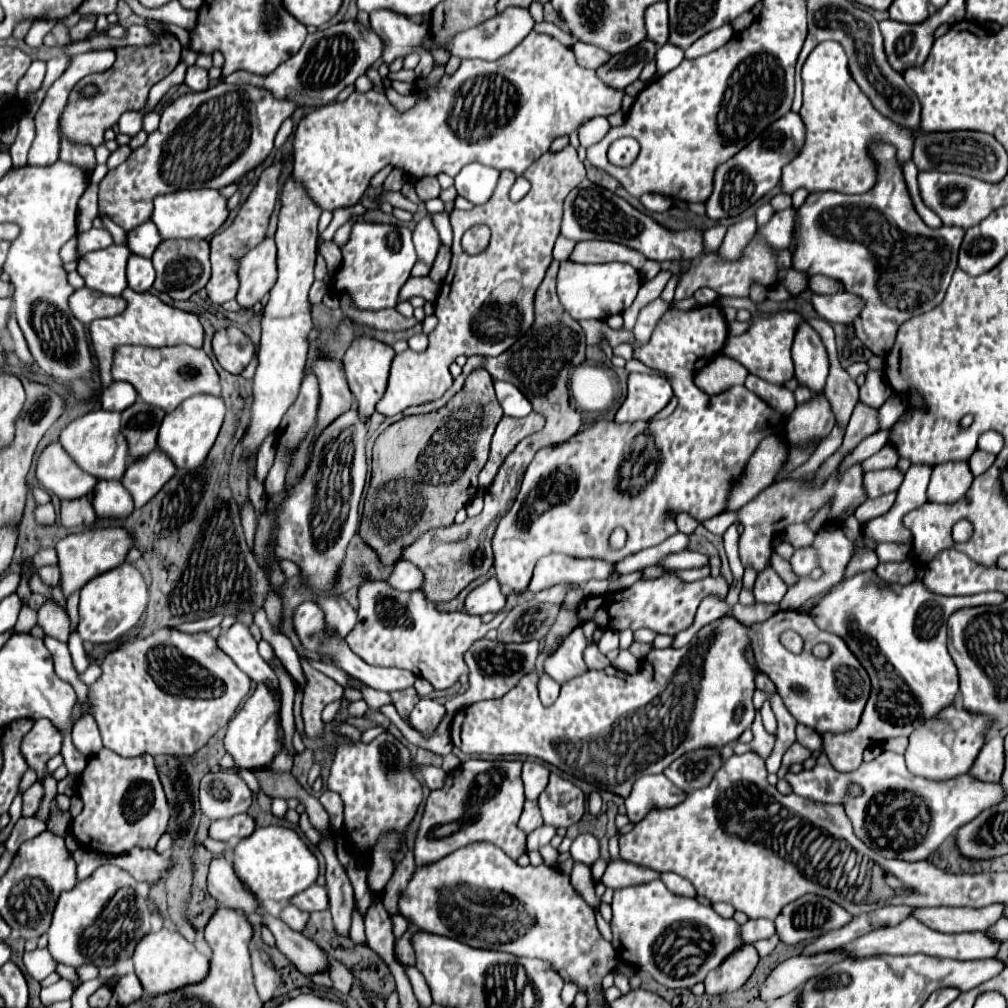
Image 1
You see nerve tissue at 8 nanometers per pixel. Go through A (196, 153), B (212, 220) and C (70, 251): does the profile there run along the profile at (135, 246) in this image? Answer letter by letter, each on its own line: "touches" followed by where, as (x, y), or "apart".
A: touches (139, 225)
B: touches (157, 229)
C: apart

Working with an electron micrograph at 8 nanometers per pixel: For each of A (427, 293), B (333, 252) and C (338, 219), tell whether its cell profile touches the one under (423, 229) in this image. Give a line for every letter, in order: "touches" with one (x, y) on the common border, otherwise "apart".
A: touches (419, 275)
B: apart
C: apart

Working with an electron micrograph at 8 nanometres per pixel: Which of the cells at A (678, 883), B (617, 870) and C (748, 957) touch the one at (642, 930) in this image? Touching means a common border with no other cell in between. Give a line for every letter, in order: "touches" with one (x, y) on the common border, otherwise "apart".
A: touches (674, 892)
B: touches (637, 883)
C: touches (722, 962)

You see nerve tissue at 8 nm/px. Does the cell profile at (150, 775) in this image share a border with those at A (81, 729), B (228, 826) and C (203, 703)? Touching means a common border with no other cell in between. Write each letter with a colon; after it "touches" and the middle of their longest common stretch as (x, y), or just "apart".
A: touches (95, 753)
B: apart
C: touches (126, 757)

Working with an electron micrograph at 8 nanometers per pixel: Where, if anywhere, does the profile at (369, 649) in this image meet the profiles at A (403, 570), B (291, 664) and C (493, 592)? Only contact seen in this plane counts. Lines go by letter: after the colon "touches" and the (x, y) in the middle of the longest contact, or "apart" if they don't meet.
A: touches (400, 590)
B: apart
C: touches (471, 614)

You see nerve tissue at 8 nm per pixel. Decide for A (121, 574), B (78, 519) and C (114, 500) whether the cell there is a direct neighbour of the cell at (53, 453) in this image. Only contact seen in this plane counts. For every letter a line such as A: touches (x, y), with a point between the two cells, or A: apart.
A: apart
B: touches (74, 498)
C: touches (94, 488)

